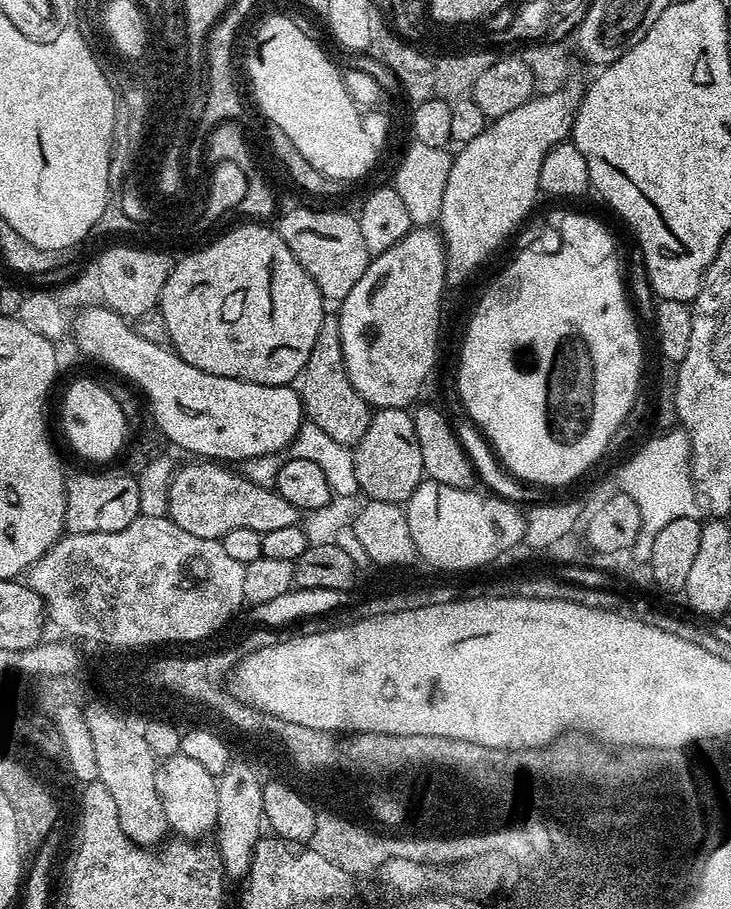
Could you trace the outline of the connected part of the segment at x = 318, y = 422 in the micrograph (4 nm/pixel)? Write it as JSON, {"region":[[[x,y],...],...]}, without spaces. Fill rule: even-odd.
{"region":[[[335,315],[324,317],[318,338],[314,341],[314,350],[310,350],[310,358],[299,377],[298,391],[303,415],[314,426],[318,426],[318,430],[334,438],[334,442],[355,446],[362,434],[366,434],[366,426],[370,426],[372,421],[373,409],[350,382],[342,352],[340,321]]]}

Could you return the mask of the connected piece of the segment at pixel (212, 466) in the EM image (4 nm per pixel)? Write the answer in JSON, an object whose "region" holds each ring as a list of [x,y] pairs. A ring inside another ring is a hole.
{"region":[[[196,462],[185,468],[177,467],[168,481],[168,510],[167,517],[174,521],[179,528],[186,530],[186,534],[194,534],[194,538],[210,538],[220,540],[230,530],[254,530],[266,533],[279,530],[286,526],[294,526],[301,519],[301,509],[296,508],[286,498],[276,493],[275,487],[256,484],[239,471],[231,472],[228,468],[219,468],[216,462]]]}

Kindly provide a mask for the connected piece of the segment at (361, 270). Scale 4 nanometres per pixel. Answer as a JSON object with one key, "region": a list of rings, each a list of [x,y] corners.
{"region":[[[292,208],[289,212],[282,212],[279,213],[281,216],[278,231],[282,242],[286,242],[286,246],[290,246],[290,254],[294,254],[294,258],[298,258],[302,270],[306,270],[306,274],[310,274],[310,278],[314,278],[325,301],[344,300],[346,294],[350,294],[350,290],[354,290],[358,278],[362,278],[362,274],[366,274],[370,259],[370,254],[366,250],[366,241],[362,239],[359,219],[355,215],[347,216],[344,212],[319,212],[316,208]]]}

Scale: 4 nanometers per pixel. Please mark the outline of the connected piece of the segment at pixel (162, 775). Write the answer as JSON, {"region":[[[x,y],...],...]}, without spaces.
{"region":[[[182,755],[169,756],[159,761],[156,770],[158,798],[162,798],[162,810],[166,810],[166,822],[173,833],[184,836],[185,841],[196,842],[213,831],[218,818],[217,777],[205,770],[194,758]]]}

